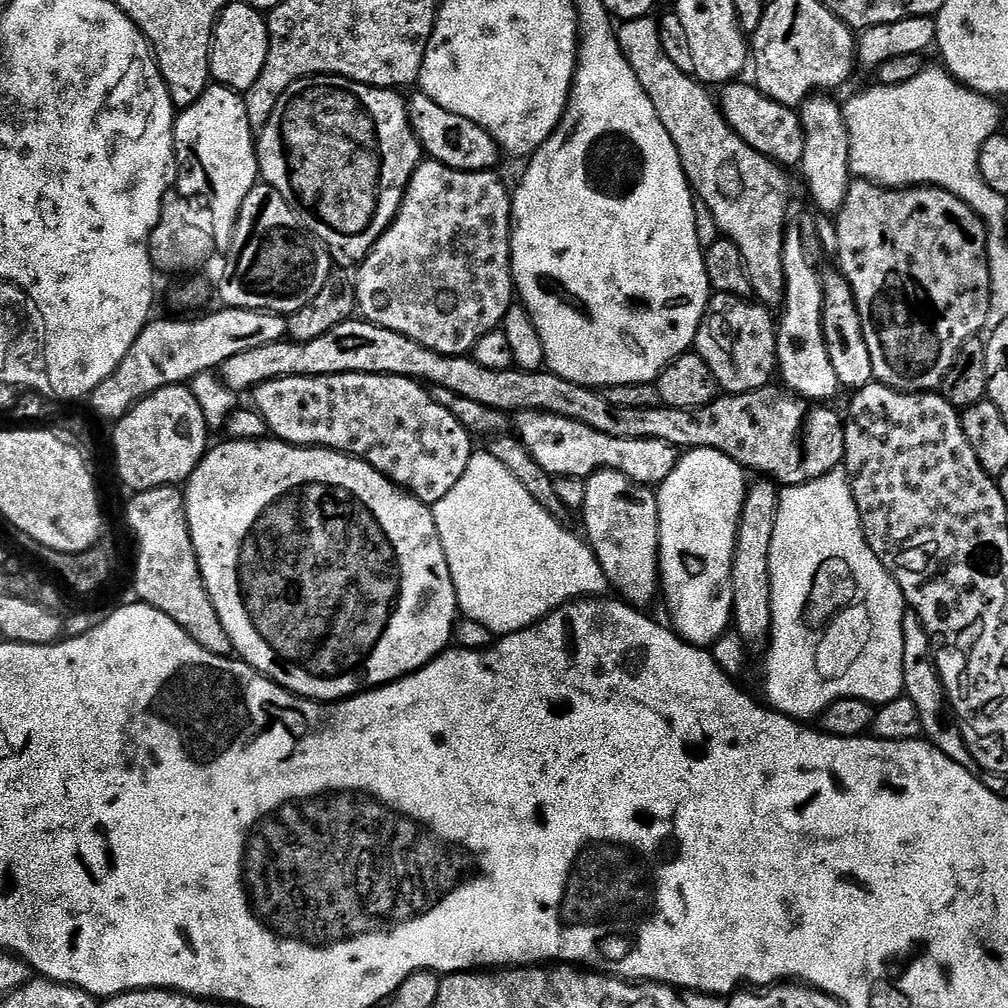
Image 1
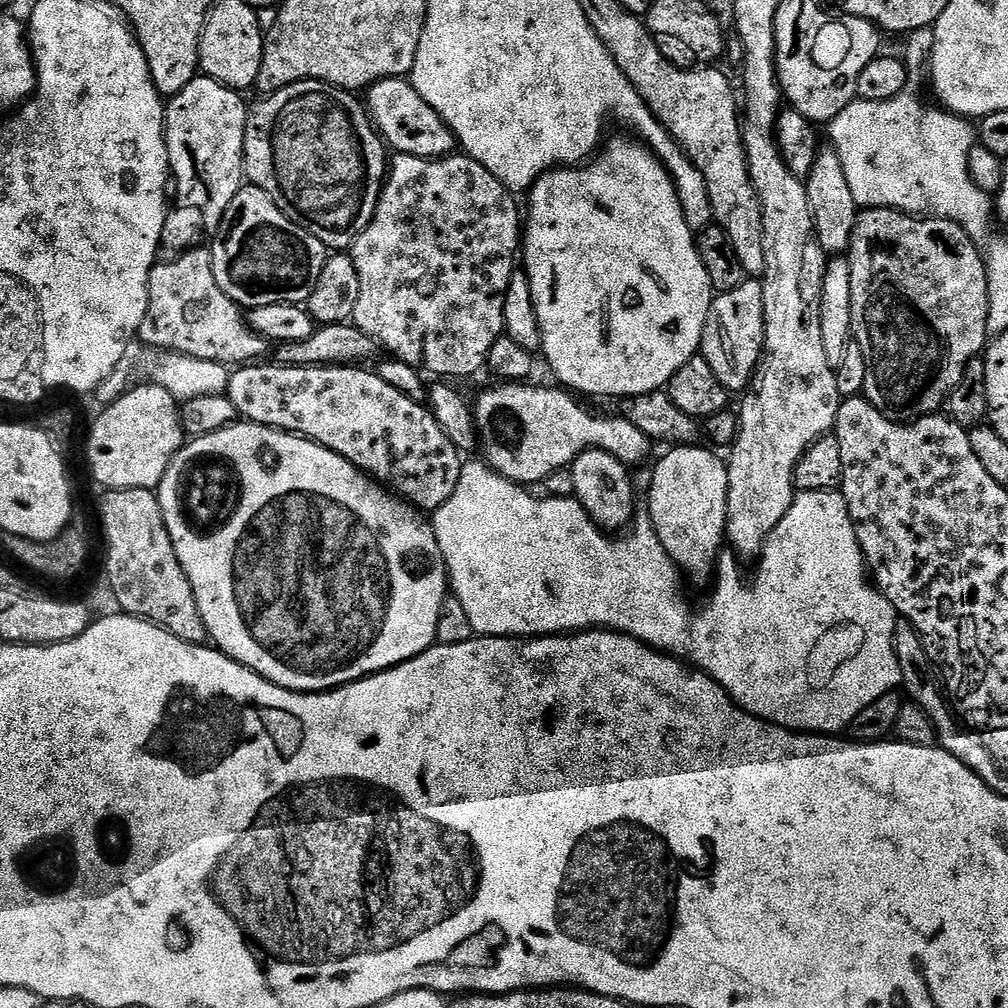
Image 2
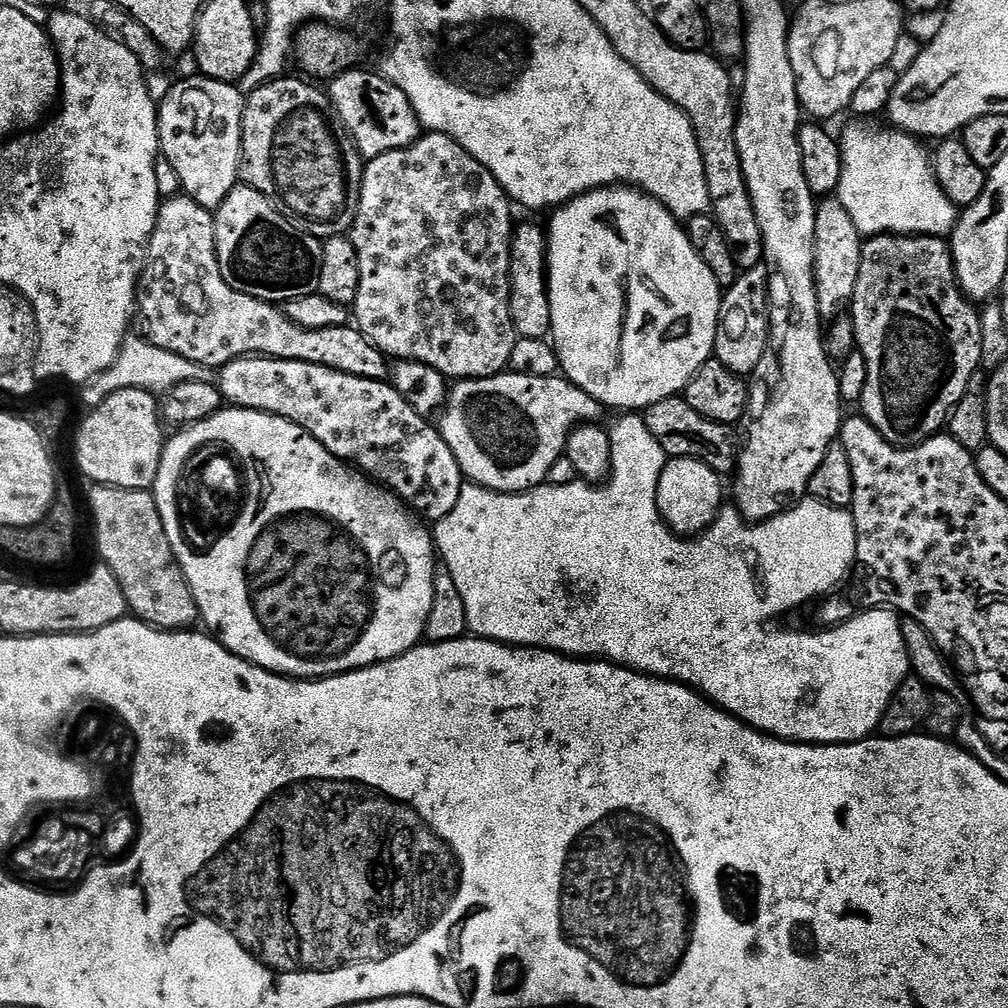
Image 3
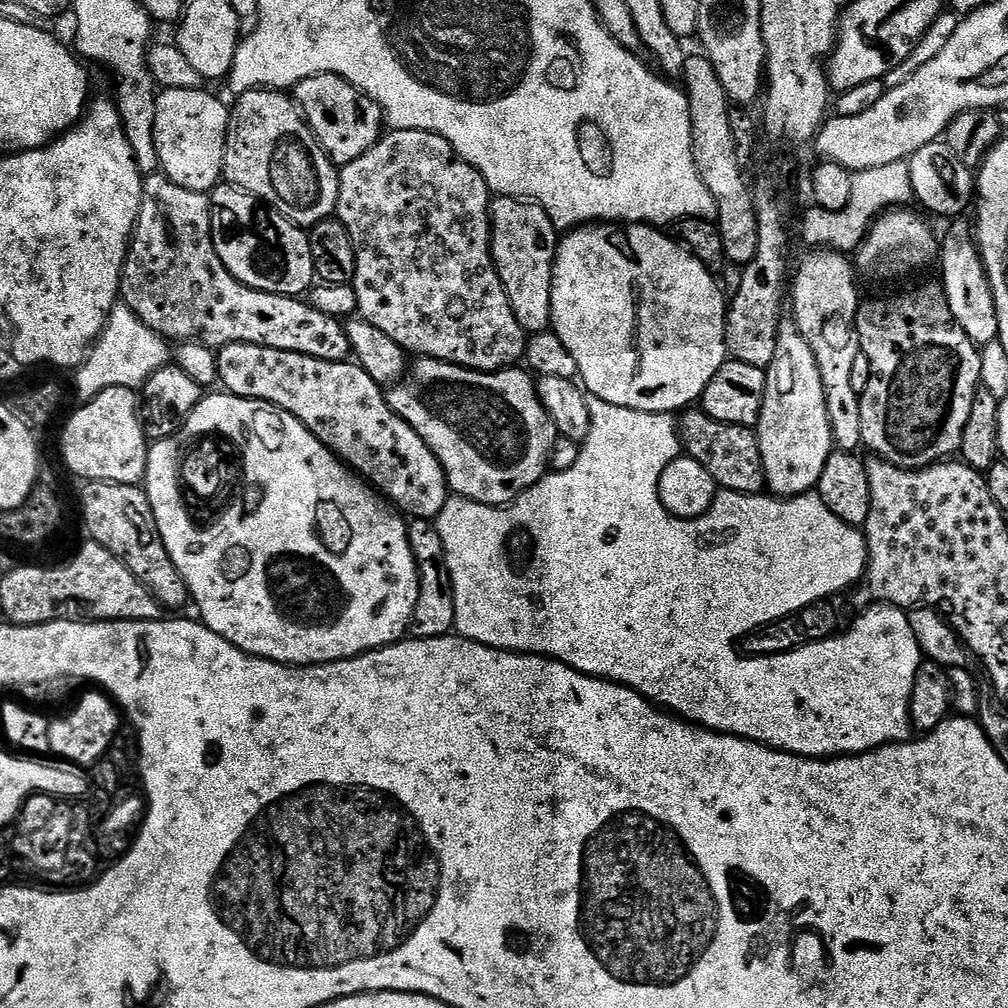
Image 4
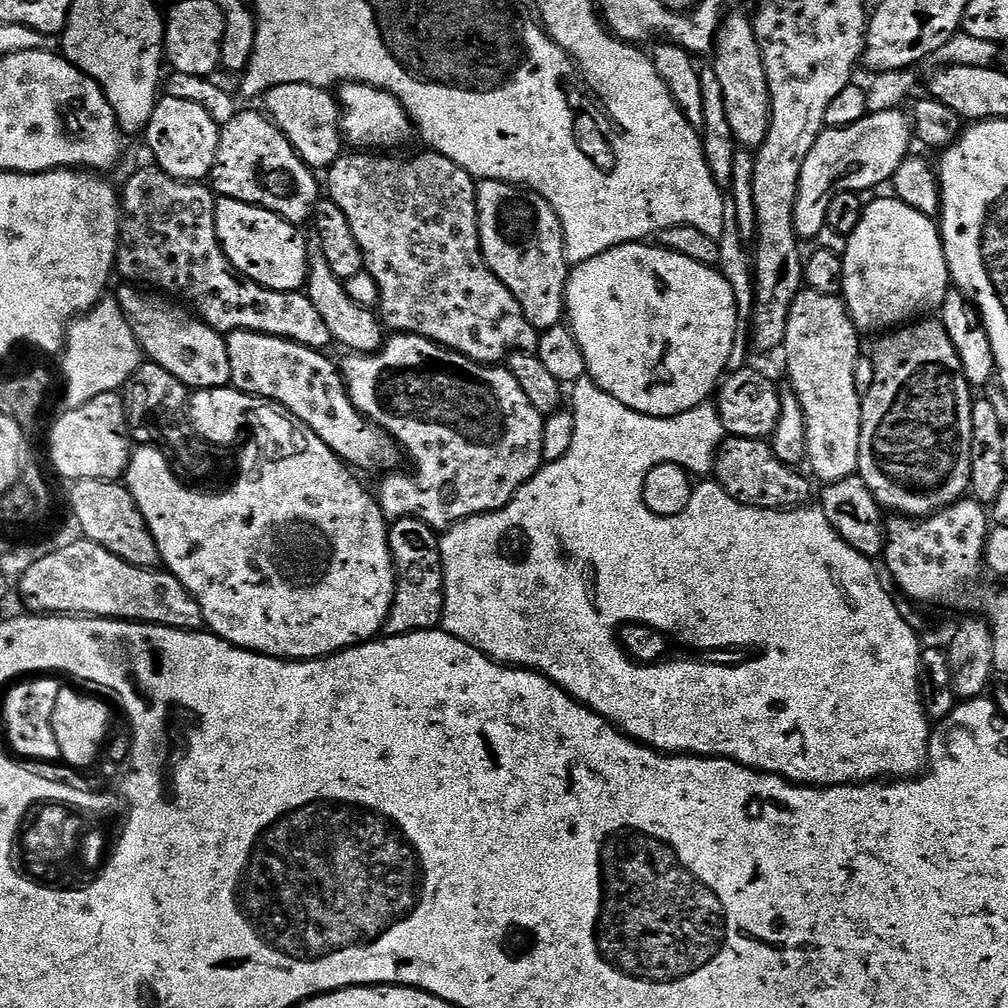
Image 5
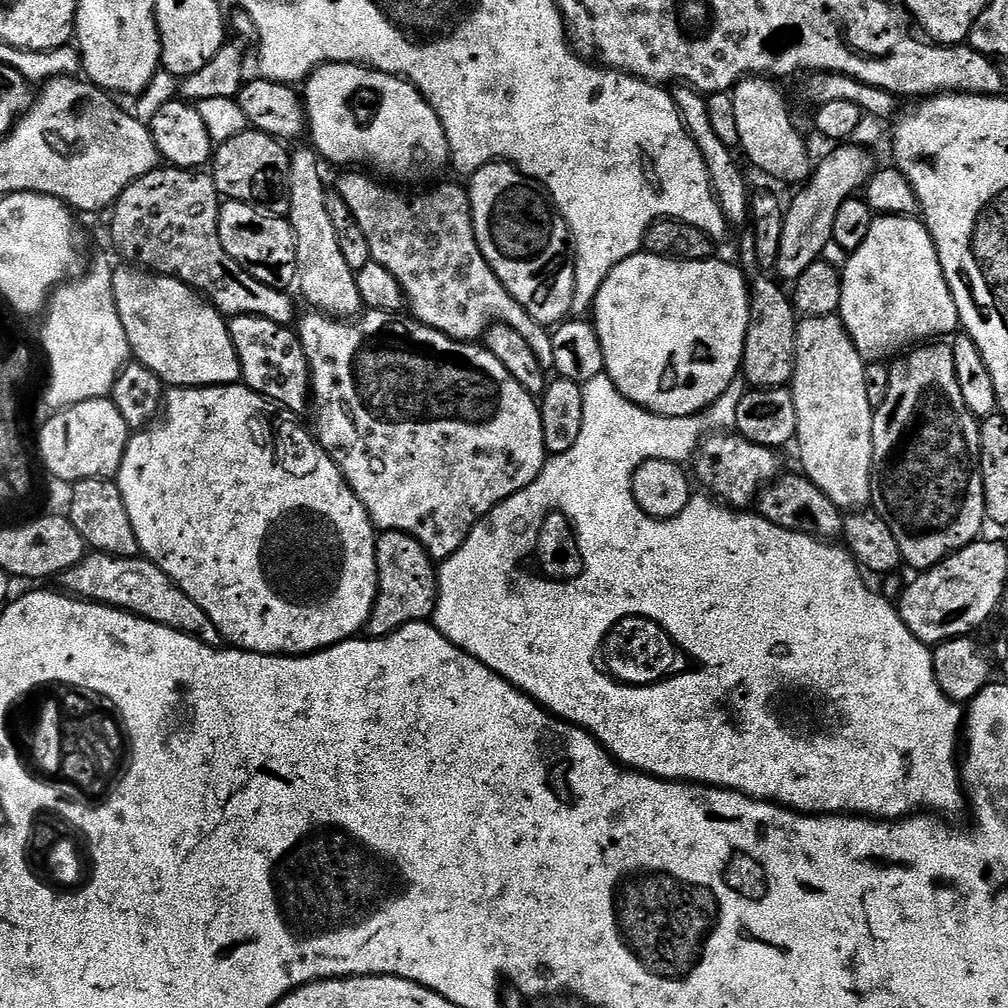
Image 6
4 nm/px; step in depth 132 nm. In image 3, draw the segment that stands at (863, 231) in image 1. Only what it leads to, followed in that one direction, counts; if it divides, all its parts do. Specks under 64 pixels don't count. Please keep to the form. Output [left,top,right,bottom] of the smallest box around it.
[850,234,982,448]

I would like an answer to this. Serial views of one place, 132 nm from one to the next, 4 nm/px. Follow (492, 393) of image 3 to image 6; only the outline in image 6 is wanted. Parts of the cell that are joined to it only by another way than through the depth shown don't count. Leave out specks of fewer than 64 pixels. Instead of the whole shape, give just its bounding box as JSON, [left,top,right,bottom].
[298,310,546,562]

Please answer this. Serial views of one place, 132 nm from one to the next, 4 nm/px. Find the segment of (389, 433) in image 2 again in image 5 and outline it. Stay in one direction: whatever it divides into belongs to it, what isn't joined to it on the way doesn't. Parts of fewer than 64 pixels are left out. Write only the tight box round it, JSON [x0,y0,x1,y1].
[224,332,402,474]

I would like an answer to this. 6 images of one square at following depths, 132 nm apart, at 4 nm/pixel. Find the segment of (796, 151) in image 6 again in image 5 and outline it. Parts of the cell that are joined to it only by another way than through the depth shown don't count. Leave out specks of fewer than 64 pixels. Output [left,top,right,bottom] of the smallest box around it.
[714,12,772,149]

